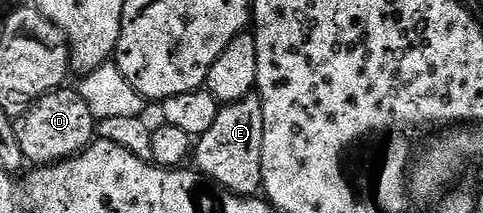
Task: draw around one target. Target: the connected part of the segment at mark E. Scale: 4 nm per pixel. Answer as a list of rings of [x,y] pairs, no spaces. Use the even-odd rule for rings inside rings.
[[[251,95],[240,99],[236,103],[231,105],[222,105],[219,108],[218,114],[216,115],[216,123],[212,123],[212,128],[208,131],[204,131],[204,135],[197,138],[196,144],[192,149],[192,161],[196,166],[197,172],[201,173],[203,178],[209,179],[213,184],[221,187],[225,192],[237,193],[239,197],[253,197],[255,194],[262,189],[262,156],[264,155],[264,107],[262,106],[262,101],[256,95]]]

